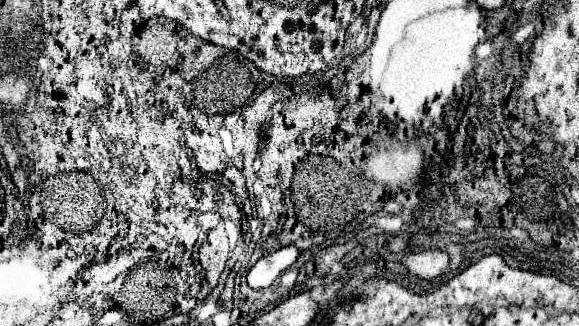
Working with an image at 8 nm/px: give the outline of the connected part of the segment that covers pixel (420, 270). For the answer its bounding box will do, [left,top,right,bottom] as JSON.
[404,250,448,280]

